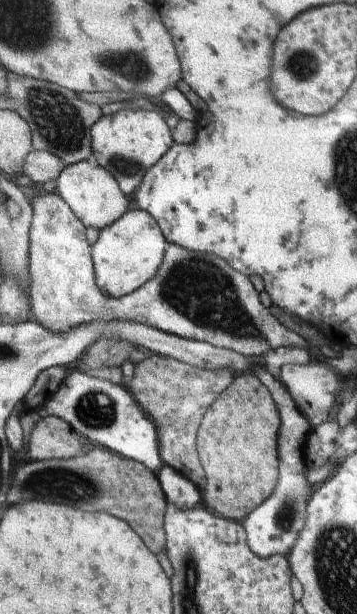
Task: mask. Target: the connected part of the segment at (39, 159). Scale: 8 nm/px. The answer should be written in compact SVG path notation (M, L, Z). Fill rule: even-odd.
M33 150L24 163L24 174L35 183L56 181L67 168L66 163L47 150Z

